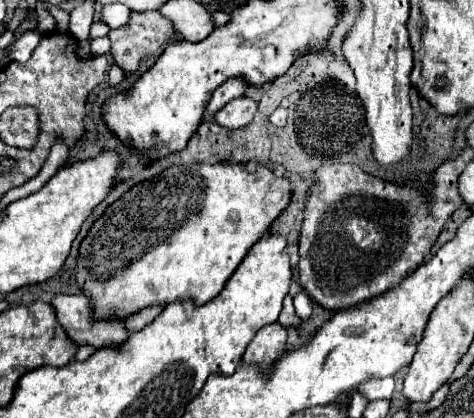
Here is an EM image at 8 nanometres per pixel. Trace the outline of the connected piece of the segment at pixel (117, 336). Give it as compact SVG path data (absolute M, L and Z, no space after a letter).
M57 294L51 300L55 308L57 322L65 328L69 338L75 344L89 344L93 348L107 346L107 344L121 344L127 340L127 332L123 322L91 322L89 314L89 300L85 294Z

